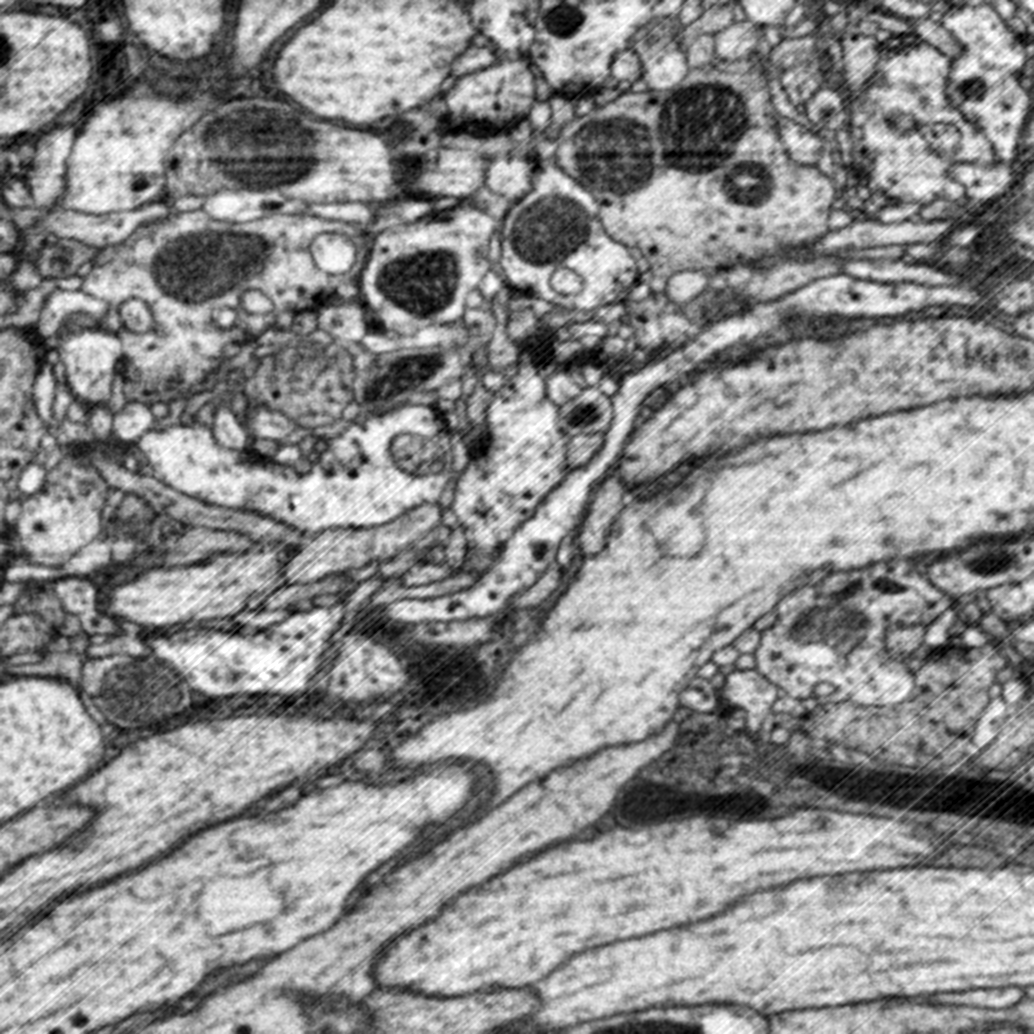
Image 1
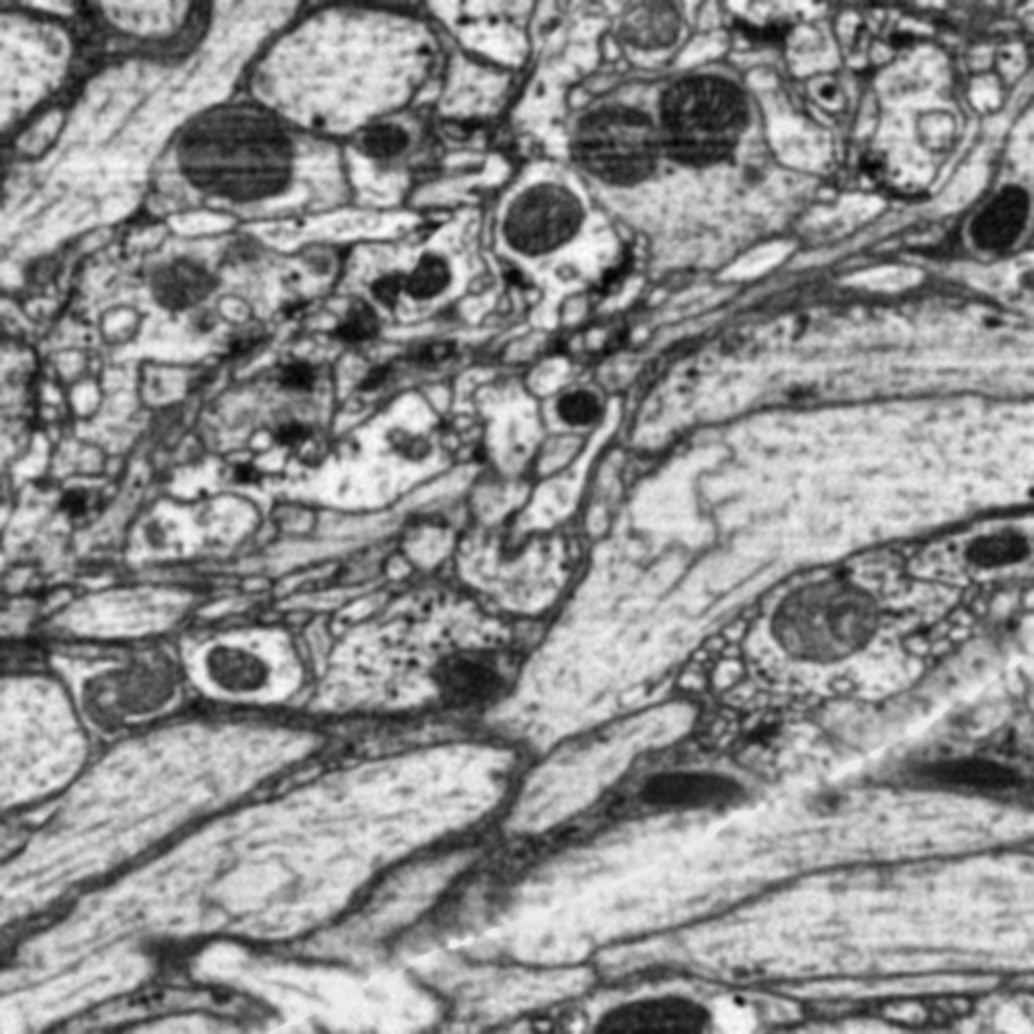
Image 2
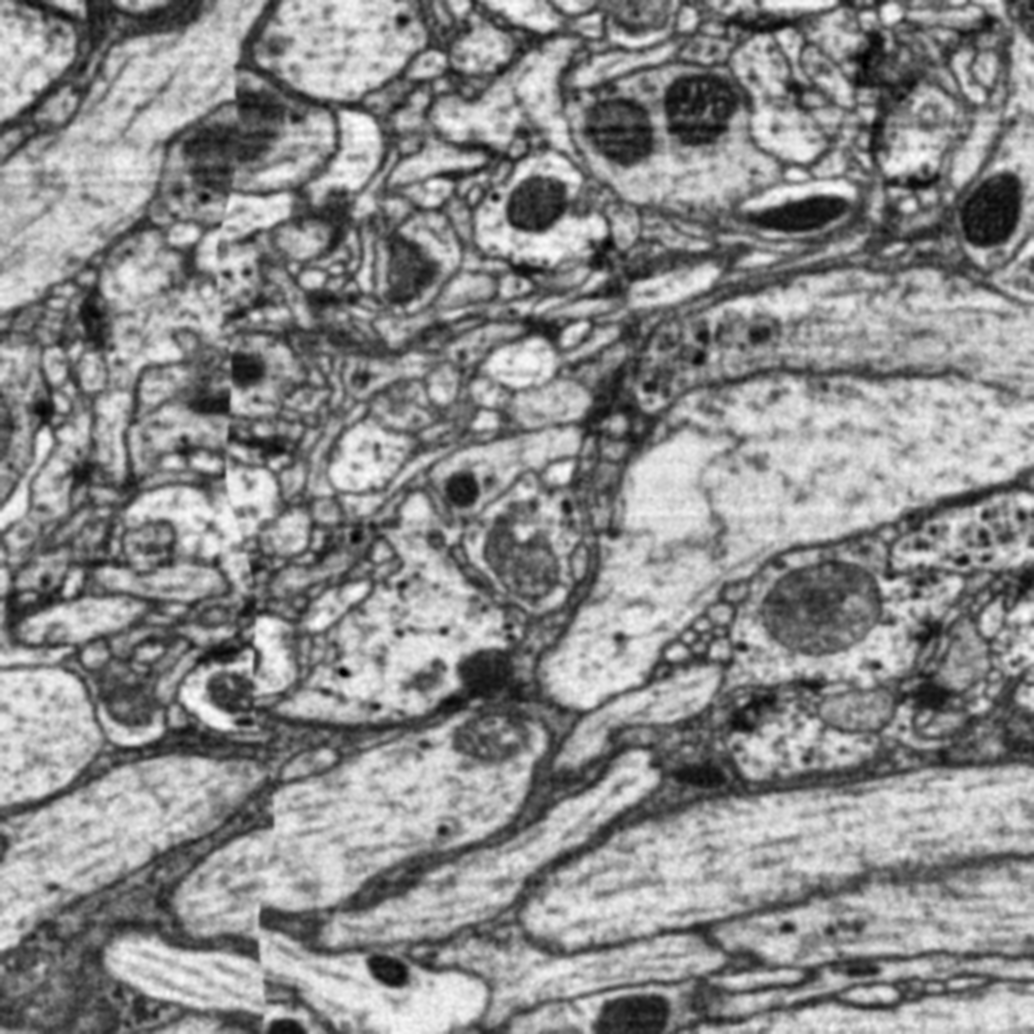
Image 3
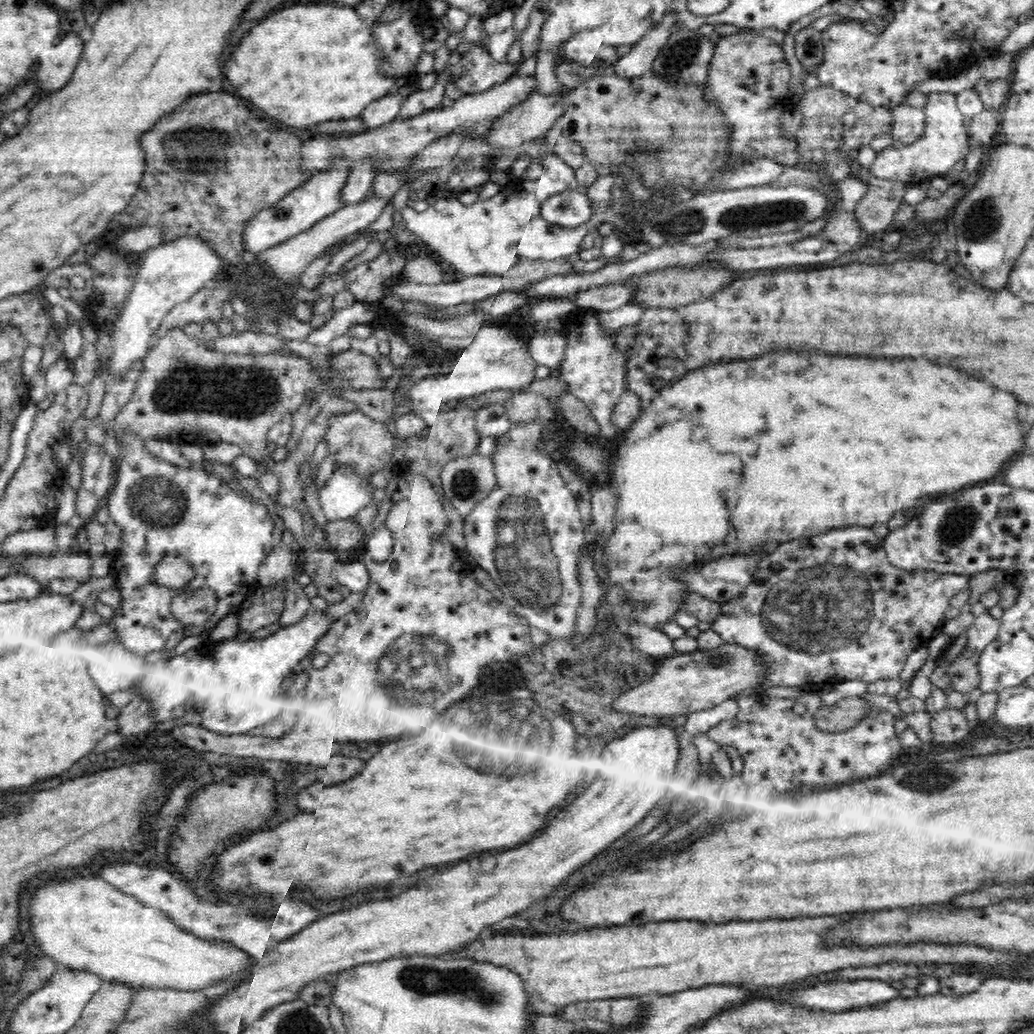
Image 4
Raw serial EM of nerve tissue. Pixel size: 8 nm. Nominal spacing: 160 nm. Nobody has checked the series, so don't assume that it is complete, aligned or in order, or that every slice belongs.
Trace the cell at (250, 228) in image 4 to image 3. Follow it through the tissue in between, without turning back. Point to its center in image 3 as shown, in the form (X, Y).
(362, 148)

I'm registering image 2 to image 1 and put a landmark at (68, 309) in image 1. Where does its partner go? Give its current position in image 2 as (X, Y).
(55, 322)

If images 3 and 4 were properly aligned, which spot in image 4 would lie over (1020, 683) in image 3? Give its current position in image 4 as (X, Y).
(1018, 687)

